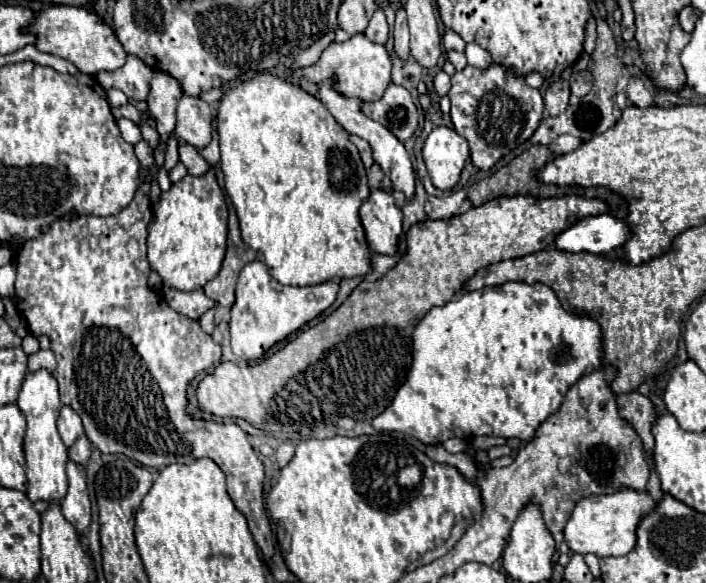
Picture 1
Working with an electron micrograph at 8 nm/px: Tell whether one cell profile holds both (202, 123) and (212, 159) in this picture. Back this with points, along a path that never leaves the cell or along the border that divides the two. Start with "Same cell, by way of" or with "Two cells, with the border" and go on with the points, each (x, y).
Two cells, with the border (199, 149), (204, 149), (211, 142), (211, 135), (213, 132), (212, 121), (213, 116), (215, 114)

